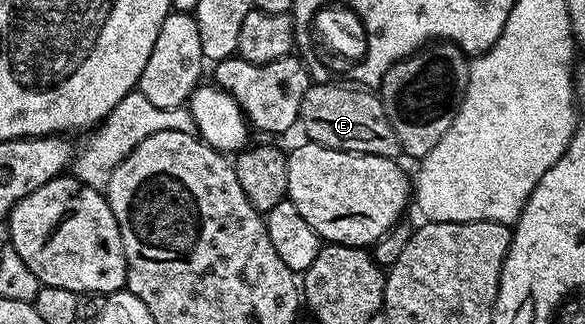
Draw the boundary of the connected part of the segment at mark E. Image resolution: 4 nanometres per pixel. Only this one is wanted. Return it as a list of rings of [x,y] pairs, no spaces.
[[[332,80],[309,85],[299,119],[300,129],[305,129],[304,137],[327,148],[396,159],[401,154],[399,136],[395,136],[395,128],[391,128],[391,120],[383,112],[380,97],[372,89],[348,85],[340,86]]]

